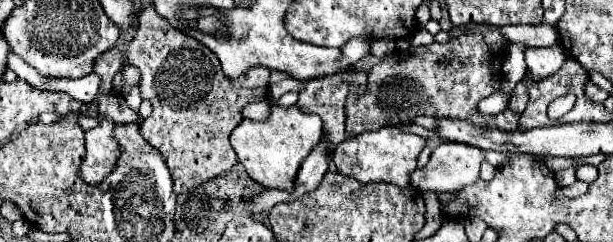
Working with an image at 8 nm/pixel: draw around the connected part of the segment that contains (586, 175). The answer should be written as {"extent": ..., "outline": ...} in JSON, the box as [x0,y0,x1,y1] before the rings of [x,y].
{"extent":[575,165,597,183],"outline":[[[581,165],[575,169],[575,177],[579,181],[585,181],[585,183],[591,183],[595,177],[597,177],[597,167],[595,165]]]}

